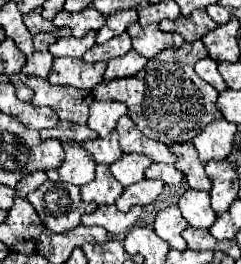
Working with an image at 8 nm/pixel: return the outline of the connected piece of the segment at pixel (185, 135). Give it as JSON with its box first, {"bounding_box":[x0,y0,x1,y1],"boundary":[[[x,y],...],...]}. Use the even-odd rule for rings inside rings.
{"bounding_box":[92,40,222,146],"boundary":[[[202,40],[184,42],[180,48],[164,50],[156,58],[148,60],[148,64],[136,76],[100,82],[92,88],[92,94],[96,100],[124,102],[128,106],[128,116],[136,128],[152,140],[160,140],[168,146],[190,142],[198,132],[202,132],[202,128],[222,116],[216,108],[218,90],[214,90],[214,86],[204,82],[194,72],[196,60],[206,56],[208,52]]]}

